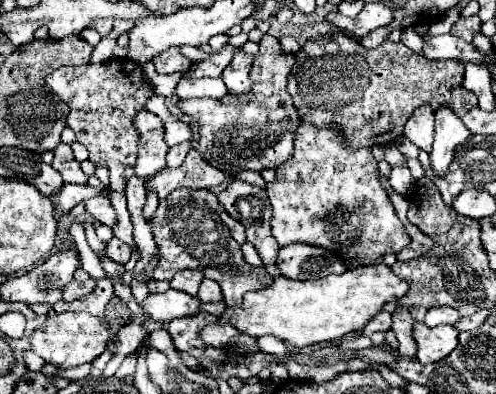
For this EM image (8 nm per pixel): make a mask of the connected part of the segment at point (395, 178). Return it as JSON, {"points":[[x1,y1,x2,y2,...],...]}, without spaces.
{"points":[[400,162,400,164,392,166,392,172,390,172,390,178,388,178,388,180,390,180,392,188,394,188,398,194,402,194,402,196,406,196,408,190,412,188,412,184,414,184,414,178,412,178,406,162]]}

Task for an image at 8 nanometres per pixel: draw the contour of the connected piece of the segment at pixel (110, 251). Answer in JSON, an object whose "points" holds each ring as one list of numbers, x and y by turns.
{"points":[[112,238,112,240,106,244,104,254,106,254,108,258,112,258,114,262,118,262,118,264,126,264,128,258,130,258,130,254,132,254,132,250,130,250,130,246,124,244,122,240]]}

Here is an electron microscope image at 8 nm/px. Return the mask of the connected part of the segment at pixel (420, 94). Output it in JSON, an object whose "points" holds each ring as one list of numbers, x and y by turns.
{"points":[[336,32,310,38,296,52,288,92,302,122,318,128,336,124,344,146,360,150,396,142,412,110,422,104,430,104,434,110,442,104,452,104,462,118,466,110,478,104,476,96,462,86,462,78,464,66,458,60,428,60,422,54,404,54,402,42,382,42,378,48,366,50,356,38]]}

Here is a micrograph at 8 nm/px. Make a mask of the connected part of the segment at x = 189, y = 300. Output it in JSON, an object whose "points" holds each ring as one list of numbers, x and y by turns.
{"points":[[170,288,164,294,150,294,142,306,148,312,148,316,156,322,168,324,174,318,188,318,200,312,200,300,196,296,184,294,180,290]]}

